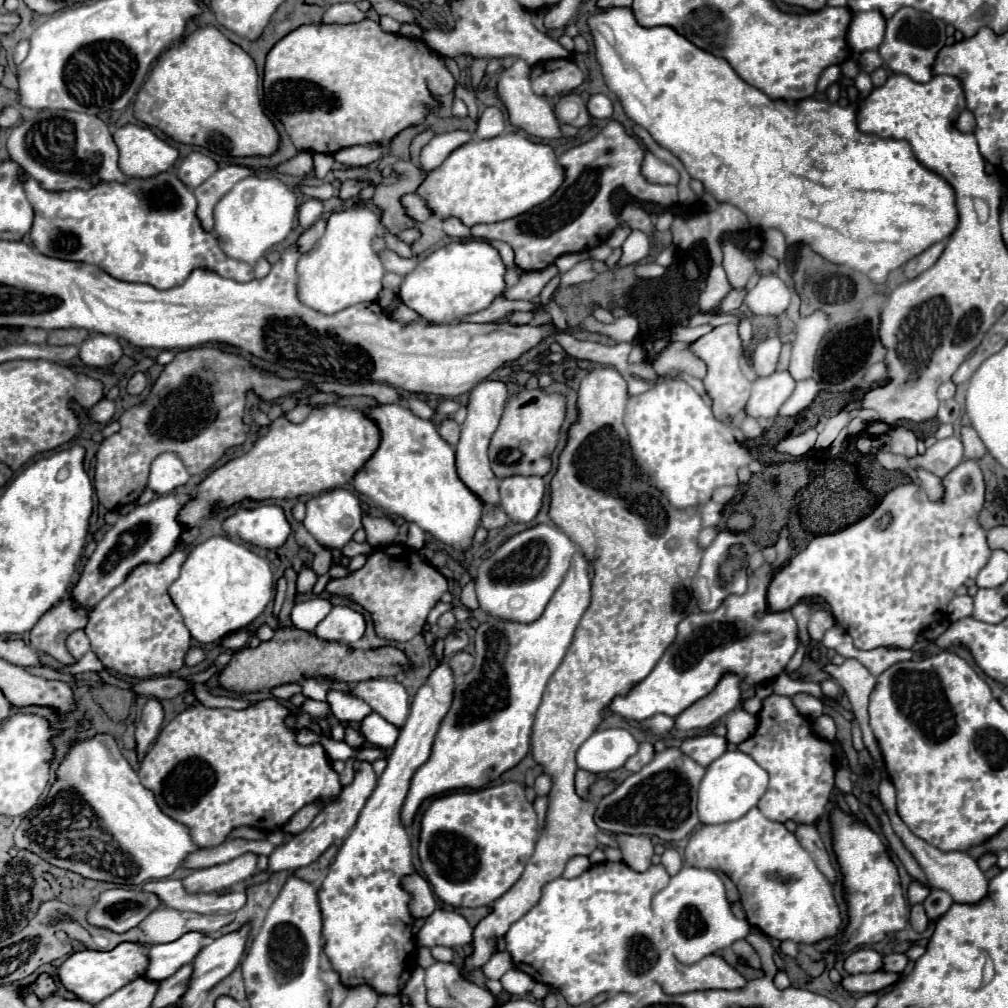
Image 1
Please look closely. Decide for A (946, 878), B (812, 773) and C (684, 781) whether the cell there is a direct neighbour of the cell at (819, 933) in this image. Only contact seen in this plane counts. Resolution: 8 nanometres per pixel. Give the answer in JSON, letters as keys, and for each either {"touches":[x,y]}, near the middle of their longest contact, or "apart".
{"A":"apart","B":{"touches":[768,817]},"C":{"touches":[692,833]}}

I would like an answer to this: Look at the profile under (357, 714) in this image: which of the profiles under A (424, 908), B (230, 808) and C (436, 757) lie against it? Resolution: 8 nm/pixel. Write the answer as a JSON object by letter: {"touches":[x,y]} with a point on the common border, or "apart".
{"A":"apart","B":{"touches":[328,705]},"C":"apart"}

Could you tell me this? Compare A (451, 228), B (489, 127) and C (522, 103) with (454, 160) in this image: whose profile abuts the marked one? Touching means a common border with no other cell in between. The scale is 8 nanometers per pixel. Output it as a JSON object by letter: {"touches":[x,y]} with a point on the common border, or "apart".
{"A":{"touches":[457,219]},"B":{"touches":[490,137]},"C":{"touches":[526,134]}}

